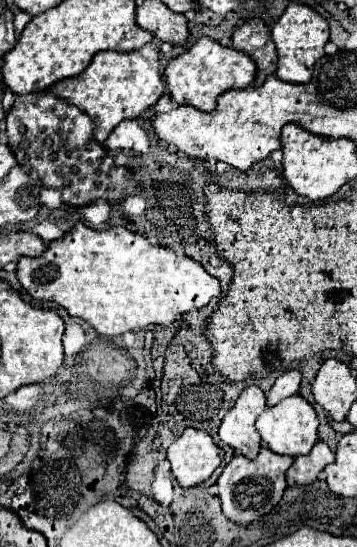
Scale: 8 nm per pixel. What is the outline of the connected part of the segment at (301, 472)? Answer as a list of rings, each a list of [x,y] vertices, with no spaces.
[[[318,440],[308,454],[294,458],[294,464],[286,472],[286,478],[290,484],[300,484],[300,486],[312,484],[324,470],[324,466],[330,464],[332,460],[334,452],[328,448],[328,444]]]

